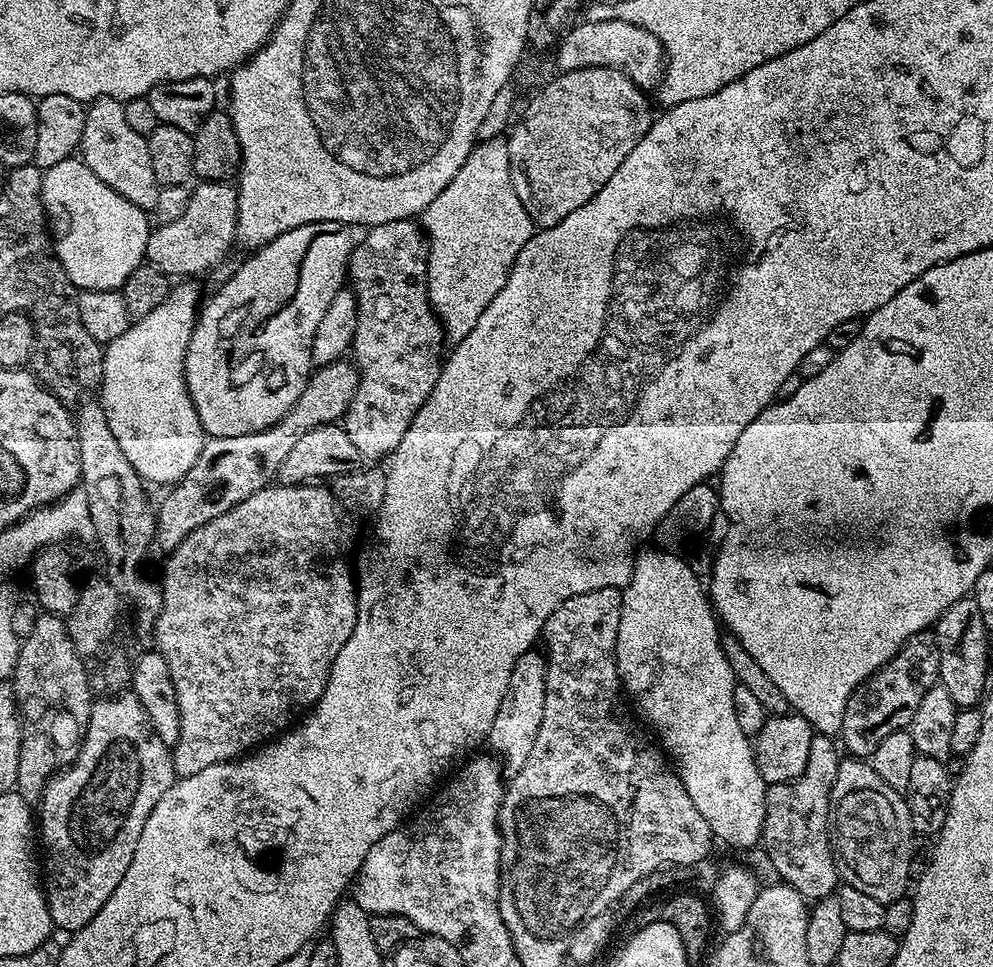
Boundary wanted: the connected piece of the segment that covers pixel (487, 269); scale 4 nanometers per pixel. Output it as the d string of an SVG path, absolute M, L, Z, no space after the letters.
M503 137L483 139L477 143L462 169L454 174L450 186L446 186L446 190L442 190L442 194L438 194L438 198L434 198L423 212L422 227L428 246L428 301L440 318L445 337L455 342L466 338L478 318L482 318L482 310L486 310L486 306L494 302L498 290L506 286L506 278L520 247L534 235L530 214L522 206L518 194L514 194L509 172L509 148Z

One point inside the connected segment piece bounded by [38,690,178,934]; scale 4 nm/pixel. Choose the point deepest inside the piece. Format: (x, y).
(91, 815)

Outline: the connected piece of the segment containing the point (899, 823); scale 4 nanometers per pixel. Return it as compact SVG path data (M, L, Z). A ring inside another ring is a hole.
M844 758L838 766L838 778L834 778L830 802L830 839L837 877L884 905L905 899L904 891L910 888L908 871L914 847L907 799L886 786L867 759Z

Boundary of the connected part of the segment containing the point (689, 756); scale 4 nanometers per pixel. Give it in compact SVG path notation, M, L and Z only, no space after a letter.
M659 546L651 547L645 547L637 552L636 565L632 571L630 582L624 585L622 589L622 606L620 607L618 638L616 639L616 669L620 675L623 691L627 693L630 700L630 695L632 695L633 701L631 700L631 703L633 705L636 703L640 707L641 714L656 727L657 737L655 736L655 739L662 745L667 759L674 765L676 775L680 777L680 781L686 786L686 794L690 794L690 802L694 802L694 806L698 806L698 814L702 814L702 818L706 818L706 826L710 826L713 837L717 841L725 840L726 843L733 844L736 848L752 848L755 844L757 847L764 835L764 793L766 785L756 765L753 741L746 734L742 734L741 728L738 727L738 718L734 714L736 676L730 670L730 662L720 645L721 625L718 623L718 617L713 609L705 585L702 580L700 584L695 570L683 560L685 557L675 552L668 552Z

